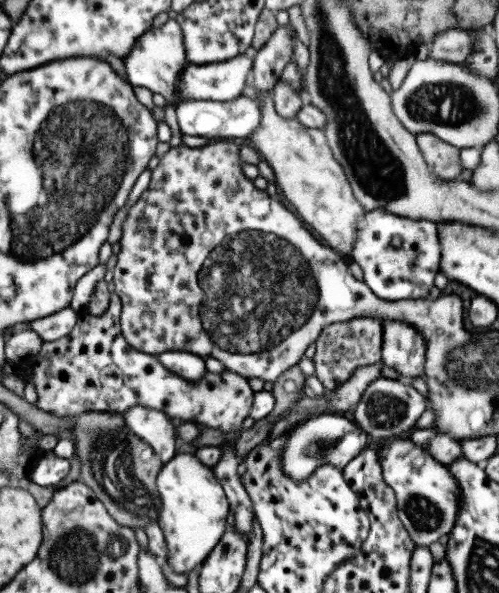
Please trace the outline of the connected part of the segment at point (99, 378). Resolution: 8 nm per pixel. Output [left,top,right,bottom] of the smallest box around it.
[30,291,254,545]

